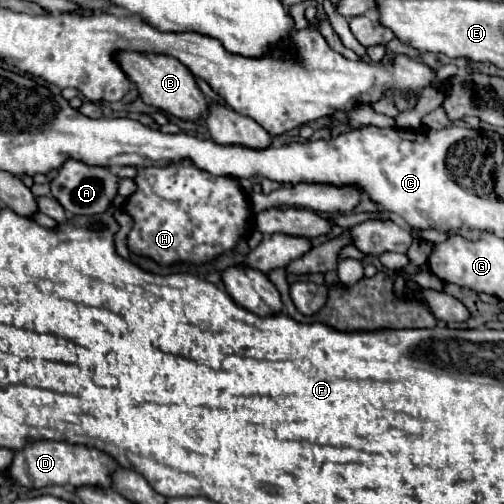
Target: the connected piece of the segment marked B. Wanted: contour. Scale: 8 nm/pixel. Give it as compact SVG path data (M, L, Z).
M123 52L117 56L117 62L125 70L125 74L131 78L131 82L139 88L139 94L145 104L165 110L167 114L181 120L199 120L203 118L205 108L209 108L209 100L197 86L195 76L179 60L171 56L163 56L163 54Z

